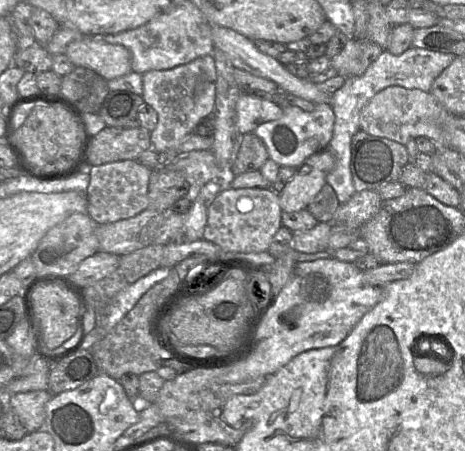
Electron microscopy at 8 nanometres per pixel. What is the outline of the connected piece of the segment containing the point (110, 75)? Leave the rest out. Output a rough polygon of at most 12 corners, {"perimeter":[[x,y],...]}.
{"perimeter":[[81,36],[67,46],[74,66],[107,81],[132,72],[130,51]]}

